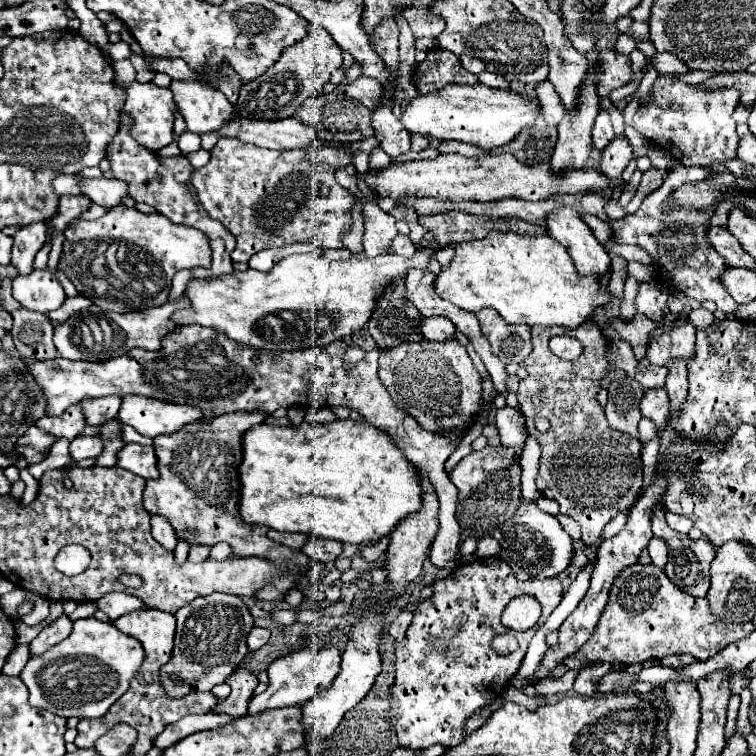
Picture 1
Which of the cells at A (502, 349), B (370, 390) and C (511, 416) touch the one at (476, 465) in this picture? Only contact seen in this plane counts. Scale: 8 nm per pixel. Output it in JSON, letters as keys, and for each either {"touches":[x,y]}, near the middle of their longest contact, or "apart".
{"A":"apart","B":{"touches":[456,505]},"C":{"touches":[509,447]}}

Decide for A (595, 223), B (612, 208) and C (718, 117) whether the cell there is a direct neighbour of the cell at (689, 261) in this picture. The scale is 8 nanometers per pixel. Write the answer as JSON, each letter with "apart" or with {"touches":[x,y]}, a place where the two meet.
{"A":{"touches":[601,220]},"B":{"touches":[607,214]},"C":{"touches":[693,166]}}

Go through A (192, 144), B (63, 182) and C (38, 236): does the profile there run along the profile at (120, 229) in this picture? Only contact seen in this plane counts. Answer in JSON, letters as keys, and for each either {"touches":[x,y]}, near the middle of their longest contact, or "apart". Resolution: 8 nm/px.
{"A":"apart","B":"apart","C":"apart"}

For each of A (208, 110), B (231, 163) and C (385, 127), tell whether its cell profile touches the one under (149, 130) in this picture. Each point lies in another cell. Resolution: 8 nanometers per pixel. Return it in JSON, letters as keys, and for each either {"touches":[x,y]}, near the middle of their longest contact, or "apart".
{"A":{"touches":[173,97]},"B":"apart","C":"apart"}

